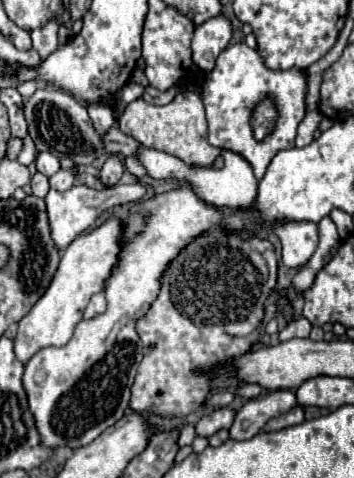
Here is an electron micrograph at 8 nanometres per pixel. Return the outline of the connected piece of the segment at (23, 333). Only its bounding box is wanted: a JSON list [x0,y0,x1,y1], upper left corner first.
[14,220,122,364]

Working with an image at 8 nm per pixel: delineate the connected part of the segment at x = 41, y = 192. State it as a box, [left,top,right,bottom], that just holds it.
[30,172,48,198]

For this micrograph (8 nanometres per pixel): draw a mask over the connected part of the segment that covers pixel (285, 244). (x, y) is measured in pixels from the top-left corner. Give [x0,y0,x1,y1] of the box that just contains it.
[274,222,318,268]

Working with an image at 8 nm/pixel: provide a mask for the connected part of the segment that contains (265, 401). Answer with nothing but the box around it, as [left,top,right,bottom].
[230,390,298,440]

